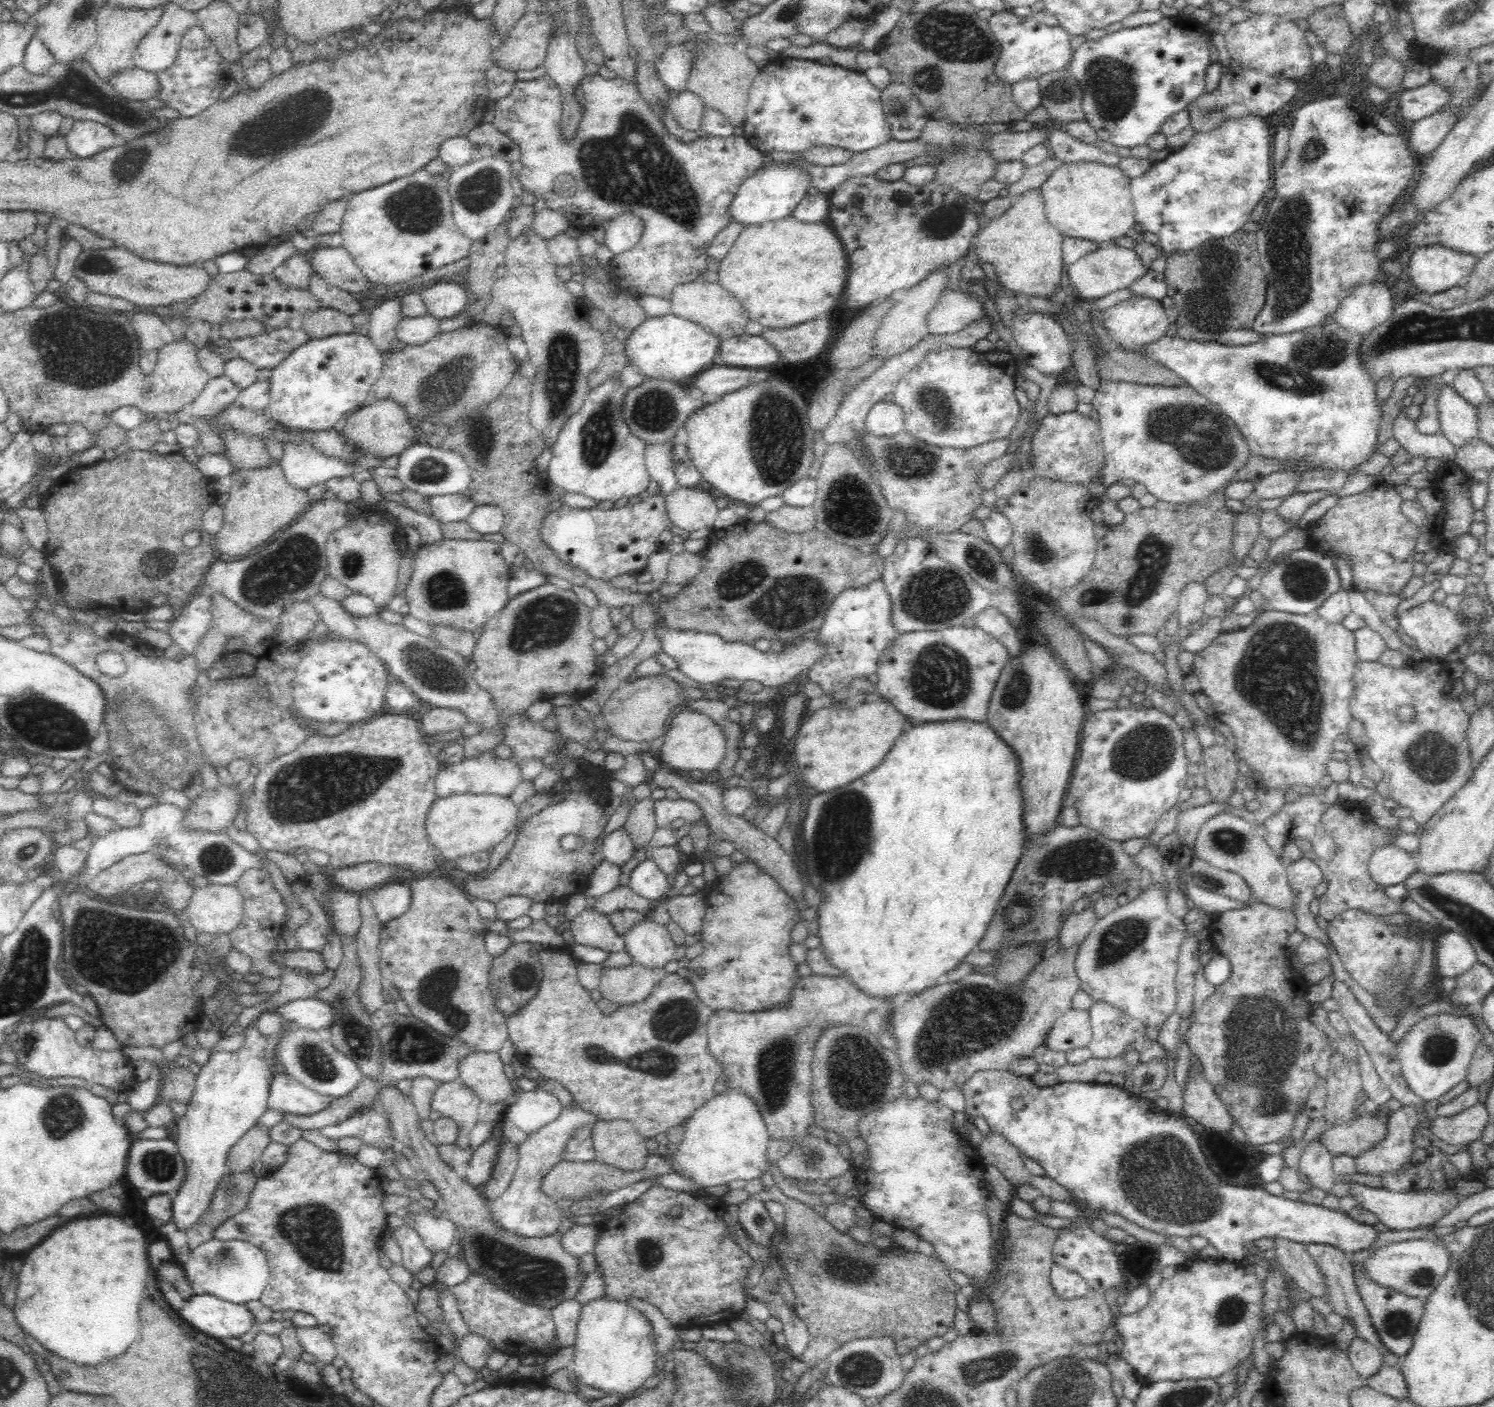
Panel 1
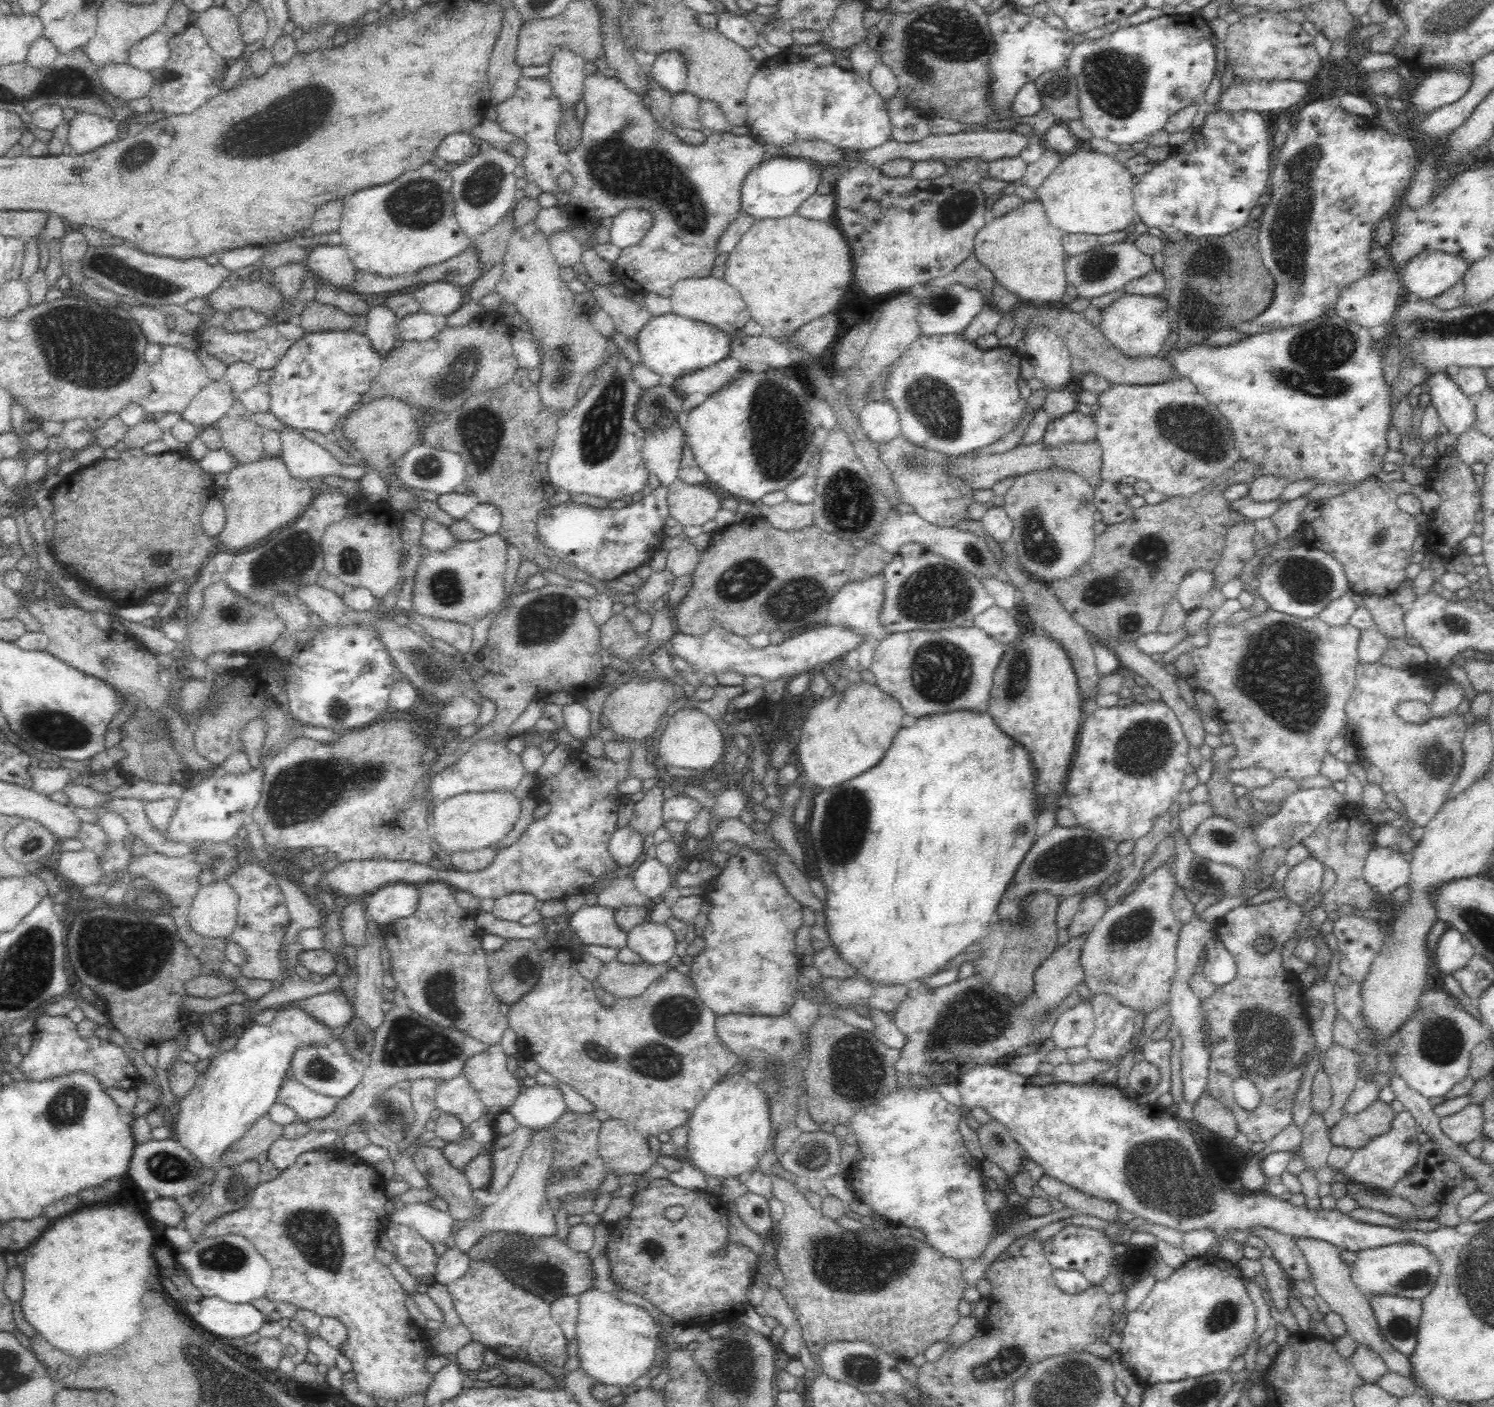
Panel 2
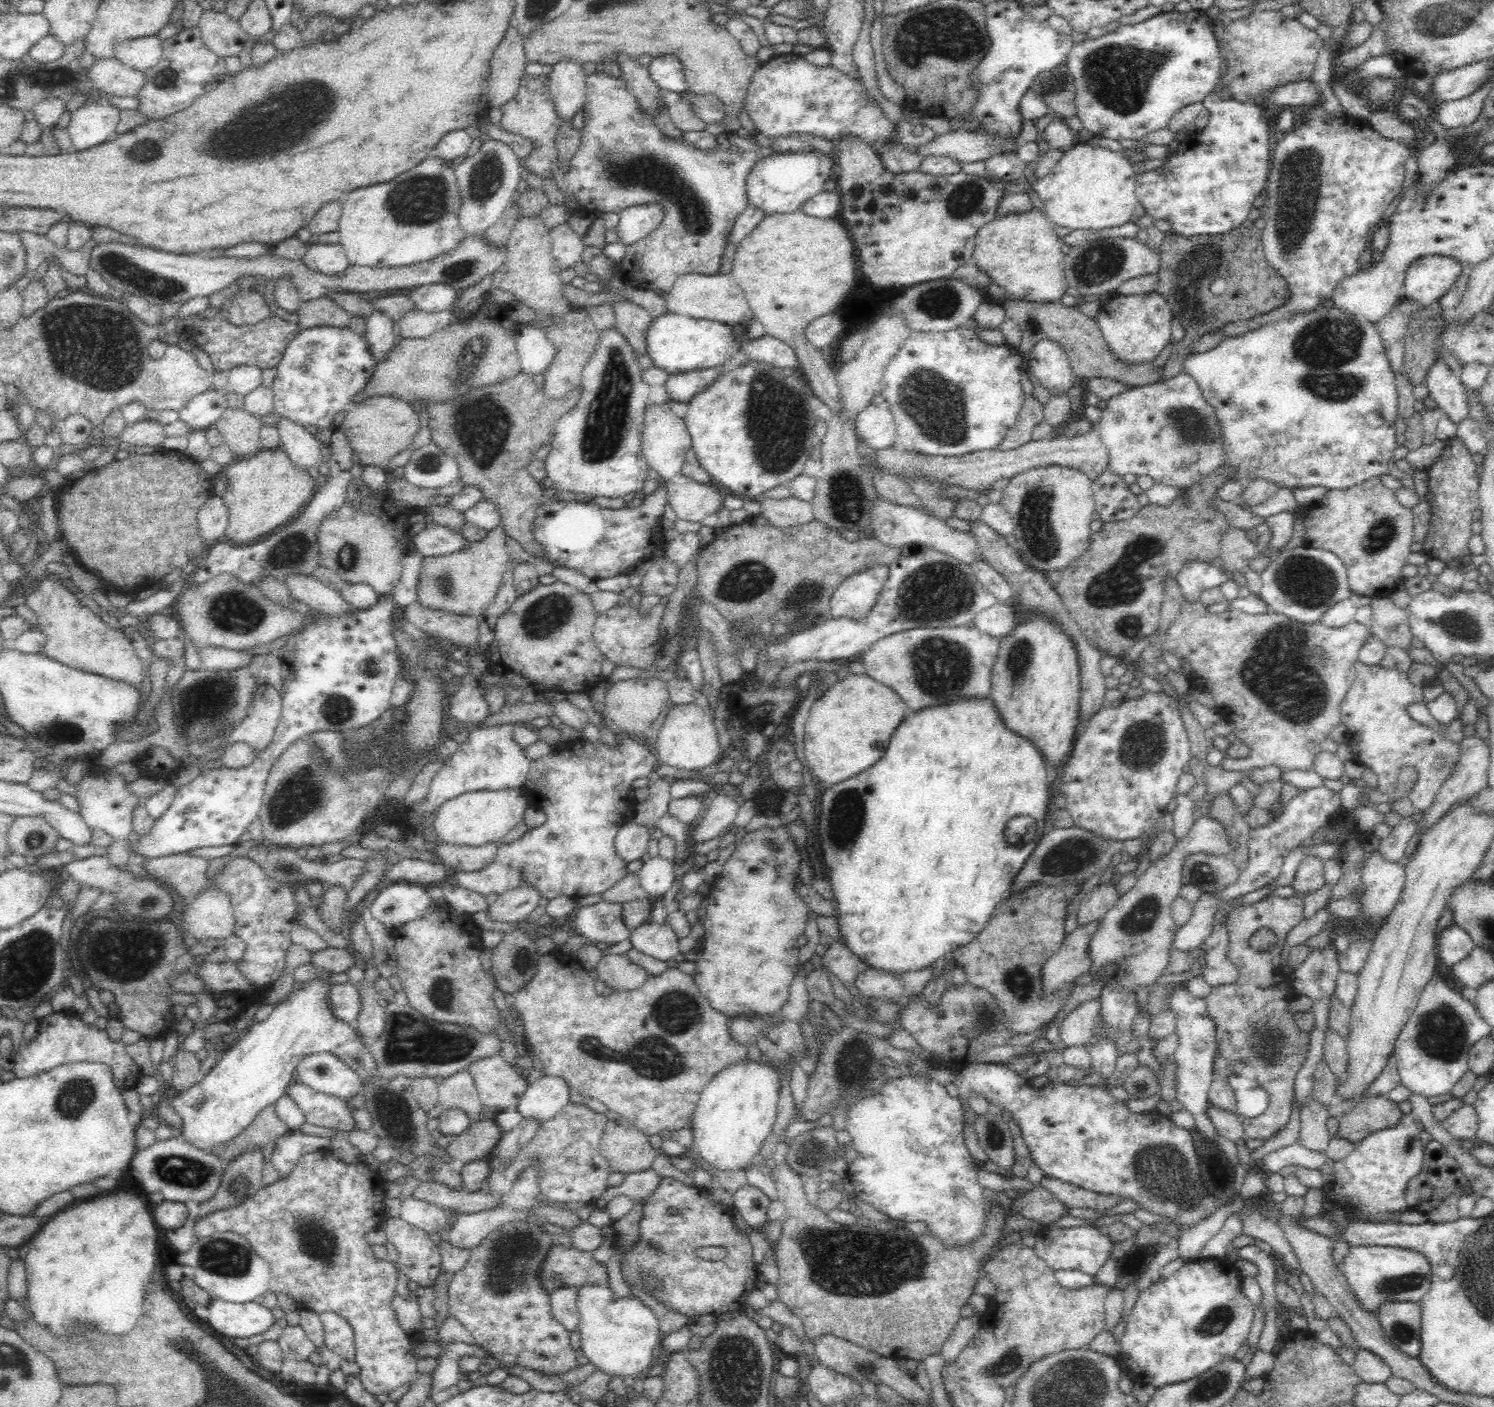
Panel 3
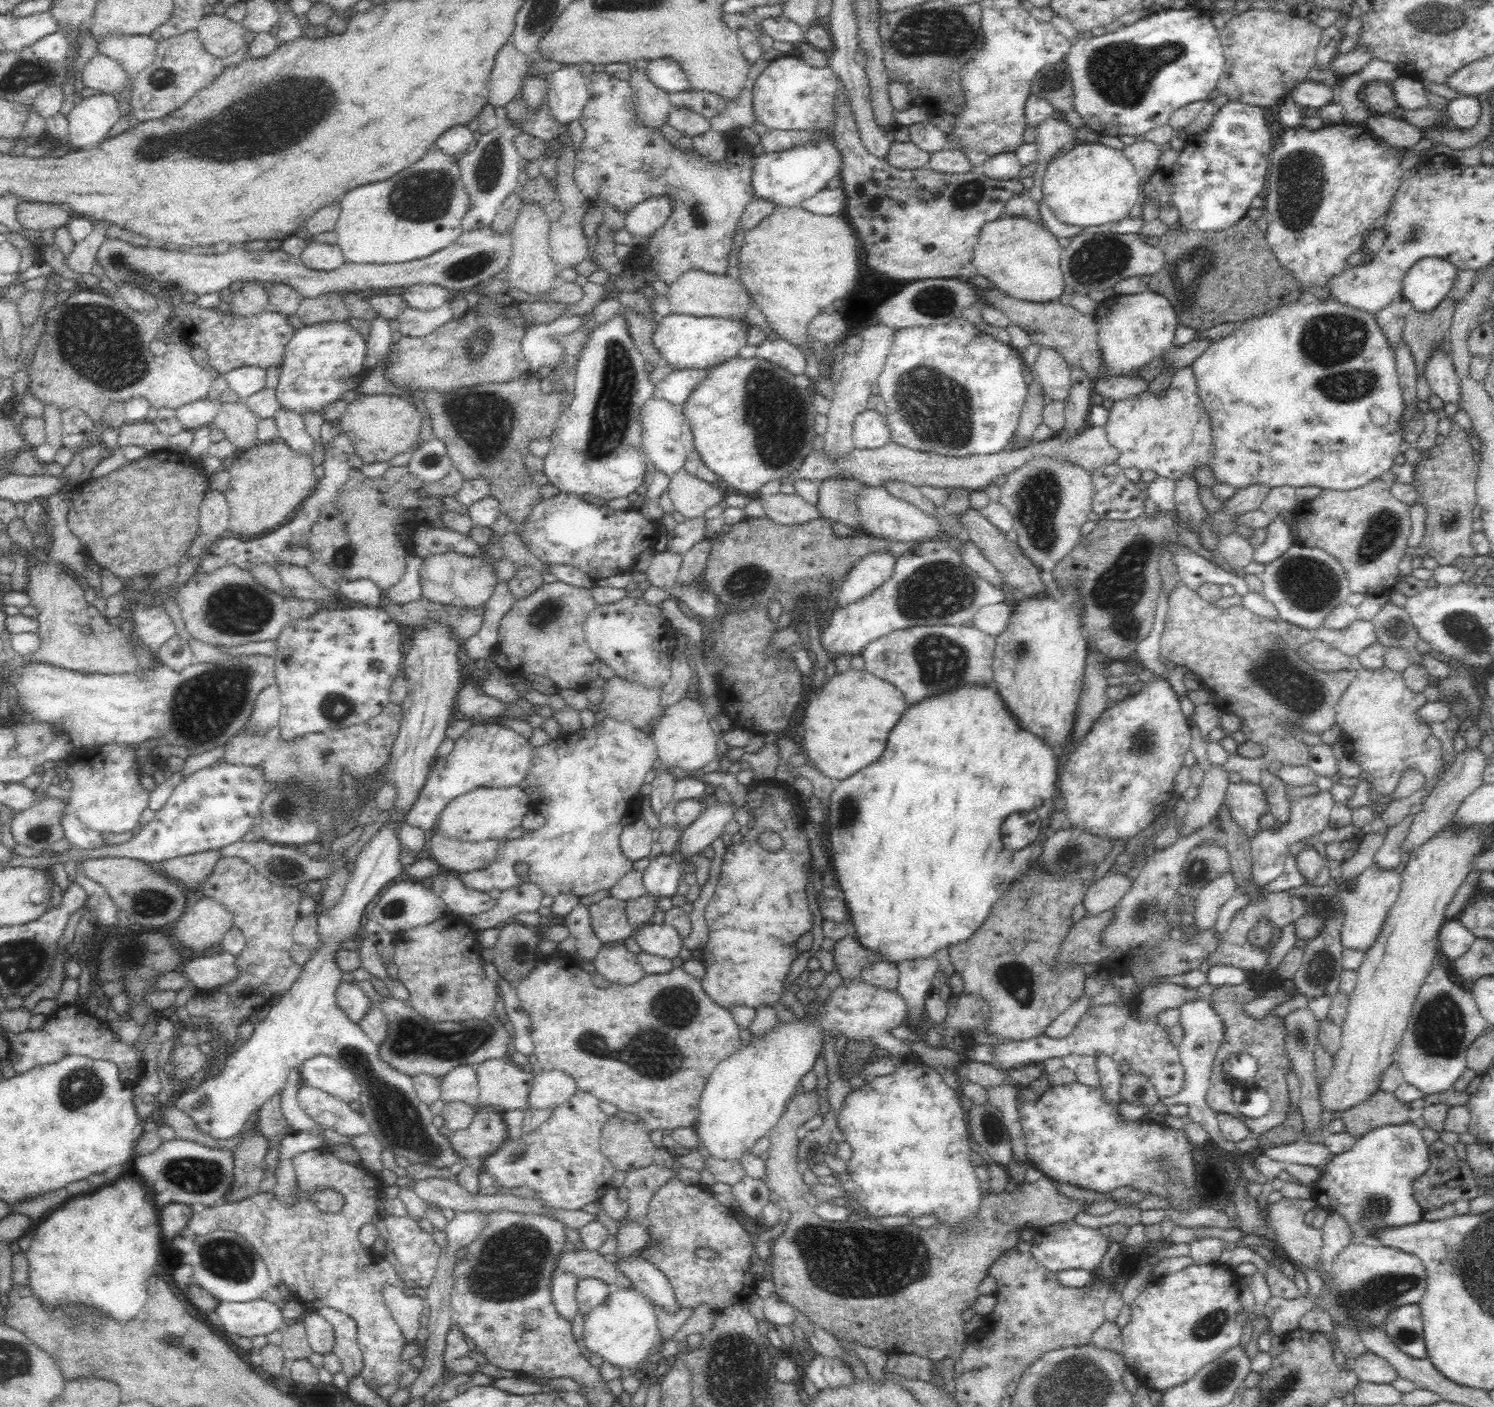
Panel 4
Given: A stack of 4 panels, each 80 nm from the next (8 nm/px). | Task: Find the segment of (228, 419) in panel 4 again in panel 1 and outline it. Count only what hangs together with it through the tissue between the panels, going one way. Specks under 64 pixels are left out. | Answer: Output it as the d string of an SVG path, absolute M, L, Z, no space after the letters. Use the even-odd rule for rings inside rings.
M226 430L219 436L225 444L223 454L230 460L233 470L269 467L276 463L265 449L265 442L258 437L248 437L232 430Z

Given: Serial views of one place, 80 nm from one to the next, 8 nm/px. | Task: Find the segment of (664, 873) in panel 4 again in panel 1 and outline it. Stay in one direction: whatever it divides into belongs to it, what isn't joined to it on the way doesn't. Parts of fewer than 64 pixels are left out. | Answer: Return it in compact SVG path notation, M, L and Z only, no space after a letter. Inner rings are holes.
M648 857L631 871L629 887L636 894L655 903L658 898L668 893L671 878L664 875L653 859Z

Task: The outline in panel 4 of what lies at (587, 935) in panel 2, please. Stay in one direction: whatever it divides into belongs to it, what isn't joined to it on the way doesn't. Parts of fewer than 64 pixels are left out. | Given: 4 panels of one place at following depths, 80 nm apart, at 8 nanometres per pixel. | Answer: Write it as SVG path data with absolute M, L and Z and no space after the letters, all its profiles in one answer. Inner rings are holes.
M610 896L597 904L588 906L590 927L600 942L614 942L627 939L635 934L626 916L626 901Z

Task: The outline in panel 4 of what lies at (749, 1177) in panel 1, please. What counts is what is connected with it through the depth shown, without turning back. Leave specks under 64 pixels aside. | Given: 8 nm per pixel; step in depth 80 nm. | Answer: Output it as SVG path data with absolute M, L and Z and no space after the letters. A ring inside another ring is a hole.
M858 978L853 981L842 980L842 984L838 986L834 992L832 992L828 1003L819 1004L816 1008L818 1011L816 1018L812 1018L812 1013L809 1012L808 1018L802 1020L795 1019L789 1024L778 1022L773 1029L768 1030L766 1034L764 1034L762 1039L753 1038L750 1044L743 1044L740 1051L732 1056L729 1056L728 1058L725 1058L720 1064L717 1064L716 1068L714 1068L704 1090L702 1091L701 1100L699 1102L698 1119L693 1126L695 1132L698 1134L699 1145L708 1151L708 1156L716 1158L717 1160L724 1160L725 1162L739 1162L739 1164L741 1164L742 1155L744 1153L752 1152L752 1148L759 1139L768 1137L769 1132L772 1131L774 1126L778 1123L778 1119L782 1117L785 1102L789 1098L794 1097L794 1087L798 1084L798 1082L800 1082L800 1078L802 1078L802 1076L804 1076L804 1074L812 1068L814 1060L816 1060L816 1056L824 1052L822 1049L822 1040L824 1040L824 1036L828 1036L828 1034L842 1034L842 1036L846 1036L847 1040L871 1040L872 1044L875 1044L882 1049L885 1048L892 1055L897 1055L901 1058L910 1056L910 1048L908 1047L908 1043L905 1043L905 1041L890 1035L890 1028L904 1024L904 1020L907 1016L906 1001L902 998L902 996L900 996L900 993L898 993L897 990L888 991L886 989L878 989L876 987L872 987L872 985L868 983L864 983L864 981L860 981Z

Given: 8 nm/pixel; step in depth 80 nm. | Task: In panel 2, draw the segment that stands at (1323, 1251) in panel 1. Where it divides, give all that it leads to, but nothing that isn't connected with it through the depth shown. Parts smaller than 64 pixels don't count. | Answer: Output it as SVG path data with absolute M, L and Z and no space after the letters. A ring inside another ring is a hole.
M1300 1238L1300 1240L1295 1240L1295 1242L1298 1249L1302 1251L1302 1255L1304 1255L1305 1261L1311 1270L1311 1277L1317 1294L1322 1296L1332 1311L1343 1318L1351 1338L1357 1344L1363 1344L1377 1352L1390 1372L1410 1377L1410 1361L1408 1361L1408 1357L1398 1352L1386 1341L1386 1337L1384 1337L1376 1322L1376 1317L1372 1312L1367 1296L1364 1296L1354 1284L1351 1267L1341 1257L1342 1251L1322 1240Z

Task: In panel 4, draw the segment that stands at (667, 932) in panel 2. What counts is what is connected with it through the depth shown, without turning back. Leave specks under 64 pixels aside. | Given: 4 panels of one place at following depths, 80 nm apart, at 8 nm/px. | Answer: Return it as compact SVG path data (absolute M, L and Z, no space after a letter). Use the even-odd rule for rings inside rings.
M647 922L636 928L632 936L640 950L660 956L660 958L674 958L682 950L682 937L669 924L652 924Z

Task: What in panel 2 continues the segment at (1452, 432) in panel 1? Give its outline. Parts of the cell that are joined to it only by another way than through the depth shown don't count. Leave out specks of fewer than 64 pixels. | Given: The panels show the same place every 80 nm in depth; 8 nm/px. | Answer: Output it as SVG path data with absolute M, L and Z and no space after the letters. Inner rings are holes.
M1440 371L1432 373L1426 380L1431 403L1437 408L1437 416L1448 432L1457 438L1475 423L1474 401L1456 385L1456 381Z

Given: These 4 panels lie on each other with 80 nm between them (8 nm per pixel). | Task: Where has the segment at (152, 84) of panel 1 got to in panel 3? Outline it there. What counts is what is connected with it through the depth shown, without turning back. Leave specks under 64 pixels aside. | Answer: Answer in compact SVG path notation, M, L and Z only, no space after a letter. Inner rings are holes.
M116 57L96 59L87 73L97 90L118 97L137 97L146 80L143 71L122 64Z

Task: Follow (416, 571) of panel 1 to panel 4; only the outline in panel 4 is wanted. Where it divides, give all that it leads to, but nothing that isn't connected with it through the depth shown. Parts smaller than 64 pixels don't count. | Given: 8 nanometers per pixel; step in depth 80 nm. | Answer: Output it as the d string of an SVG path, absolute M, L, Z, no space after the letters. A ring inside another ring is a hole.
M501 513L490 527L492 531L490 542L480 545L482 556L468 556L467 554L450 551L424 557L420 576L422 598L431 603L460 608L471 609L484 605L493 595L495 586L500 582L495 573L495 564L502 559L506 559L501 537L508 533L510 529L510 519L504 513Z

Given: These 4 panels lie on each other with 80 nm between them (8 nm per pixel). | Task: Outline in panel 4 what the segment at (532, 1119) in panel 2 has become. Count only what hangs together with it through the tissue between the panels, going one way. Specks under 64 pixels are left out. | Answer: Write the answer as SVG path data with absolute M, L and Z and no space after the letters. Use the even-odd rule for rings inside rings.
M558 1070L542 1071L539 1075L535 1076L535 1082L528 1092L528 1105L524 1112L529 1110L553 1110L560 1108L562 1104L566 1104L566 1101L570 1100L576 1092L576 1085L574 1079L570 1075Z

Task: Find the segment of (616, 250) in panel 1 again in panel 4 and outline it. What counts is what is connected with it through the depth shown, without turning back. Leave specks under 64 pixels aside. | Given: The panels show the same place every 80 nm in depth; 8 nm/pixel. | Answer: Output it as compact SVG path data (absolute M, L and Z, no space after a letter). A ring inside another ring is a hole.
M650 198L626 212L623 228L633 237L652 235L664 225L672 210L672 200Z

